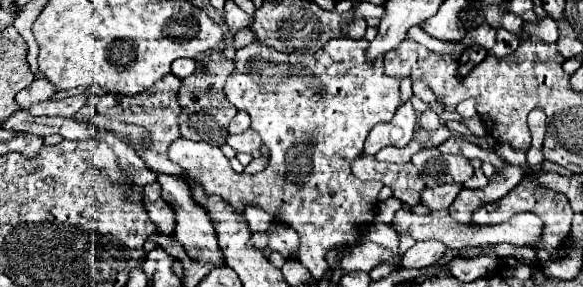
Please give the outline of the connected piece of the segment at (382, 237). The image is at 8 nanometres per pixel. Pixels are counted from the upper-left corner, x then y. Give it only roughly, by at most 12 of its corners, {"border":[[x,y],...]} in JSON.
{"border":[[390,225],[367,227],[370,241],[400,255],[399,236]]}

